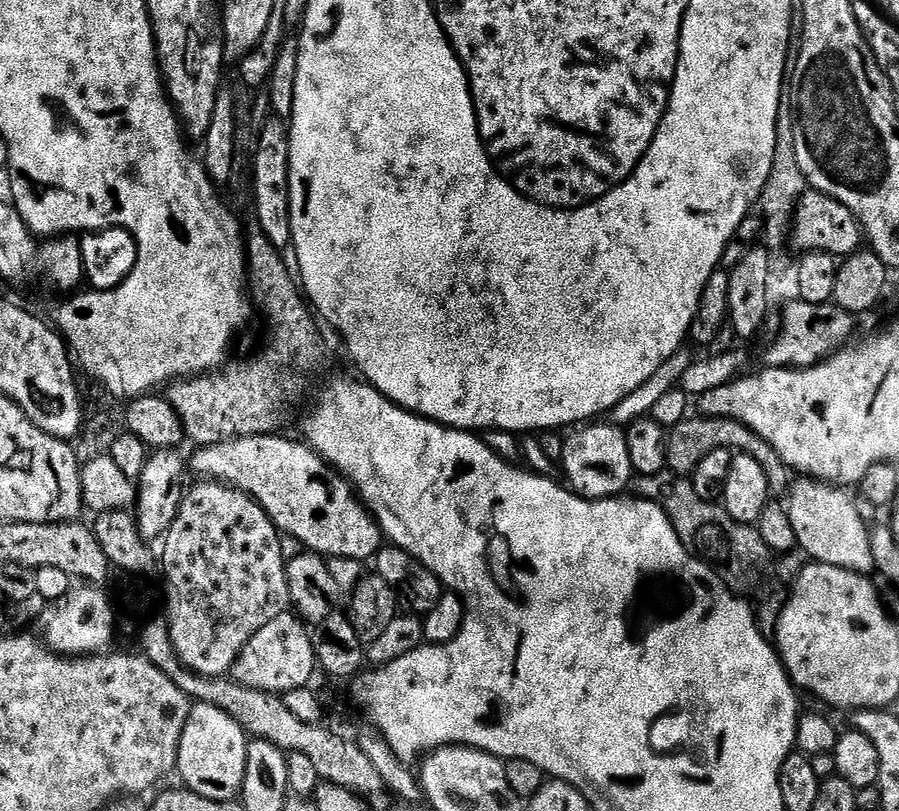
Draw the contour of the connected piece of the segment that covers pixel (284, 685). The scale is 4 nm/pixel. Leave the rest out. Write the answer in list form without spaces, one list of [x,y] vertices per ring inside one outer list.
[[[288,610],[276,614],[270,622],[250,638],[232,671],[233,679],[246,687],[283,695],[290,690],[307,687],[318,665],[312,635],[305,621]]]

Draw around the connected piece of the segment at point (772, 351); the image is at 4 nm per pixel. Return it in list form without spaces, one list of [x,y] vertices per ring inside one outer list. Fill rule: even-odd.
[[[797,299],[785,303],[782,310],[784,313],[780,316],[780,333],[777,334],[776,341],[764,352],[765,369],[811,368],[813,364],[821,364],[840,351],[857,335],[855,334],[857,317],[839,308],[835,302],[815,304]]]

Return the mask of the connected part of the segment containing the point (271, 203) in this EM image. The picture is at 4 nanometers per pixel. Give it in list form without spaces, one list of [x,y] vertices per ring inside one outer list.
[[[268,118],[259,125],[256,153],[252,156],[252,200],[256,203],[259,231],[276,248],[284,250],[292,243],[292,215],[290,214],[290,142],[289,125],[280,118]]]

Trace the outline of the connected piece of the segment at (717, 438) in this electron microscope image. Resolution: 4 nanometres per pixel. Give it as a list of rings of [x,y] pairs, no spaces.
[[[692,414],[687,420],[678,422],[672,428],[667,429],[667,433],[667,471],[674,472],[677,476],[691,477],[692,473],[696,471],[698,462],[702,462],[702,458],[706,458],[706,454],[726,448],[736,452],[745,452],[750,454],[750,458],[757,460],[758,466],[762,466],[762,470],[766,474],[768,490],[773,497],[787,497],[794,483],[794,473],[786,462],[782,462],[778,450],[774,450],[774,446],[770,446],[770,442],[766,442],[766,438],[762,438],[757,432],[750,430],[750,426],[737,420],[731,420],[725,416]]]

